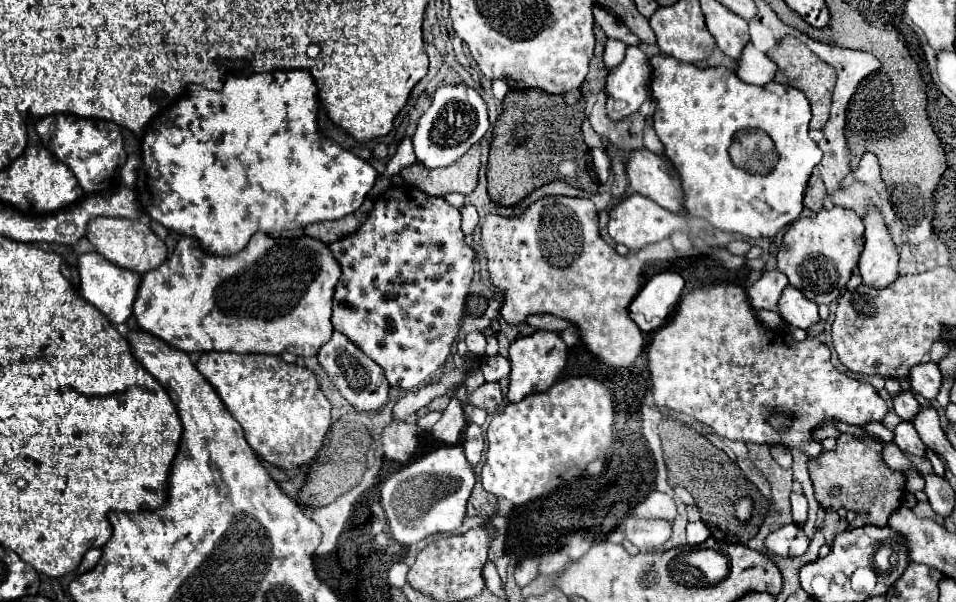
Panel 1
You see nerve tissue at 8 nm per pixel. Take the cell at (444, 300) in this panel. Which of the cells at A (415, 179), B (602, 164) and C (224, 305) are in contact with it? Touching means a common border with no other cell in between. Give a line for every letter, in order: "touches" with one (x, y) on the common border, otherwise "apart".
A: touches (423, 191)
B: apart
C: touches (336, 285)

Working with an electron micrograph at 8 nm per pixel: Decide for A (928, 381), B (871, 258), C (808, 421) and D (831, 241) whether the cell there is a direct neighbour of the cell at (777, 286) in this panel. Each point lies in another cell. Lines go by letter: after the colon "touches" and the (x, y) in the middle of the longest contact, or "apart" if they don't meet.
A: apart
B: apart
C: touches (748, 300)
D: touches (785, 275)

